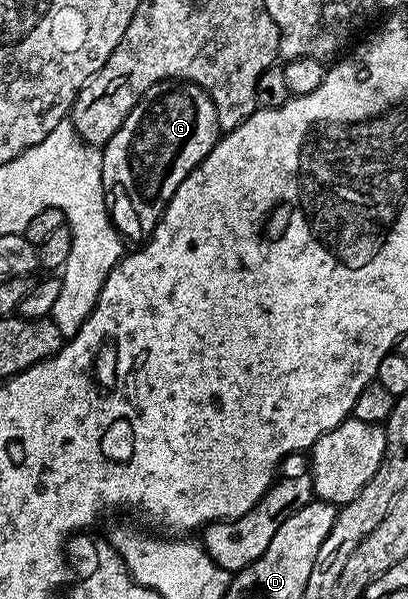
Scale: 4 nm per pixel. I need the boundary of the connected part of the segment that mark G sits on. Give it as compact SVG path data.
M161 80L141 95L140 102L127 114L123 126L103 146L101 154L101 177L109 216L118 232L126 241L144 242L155 230L159 218L171 202L179 182L191 174L211 154L217 145L219 129L213 99L198 84L187 80Z

